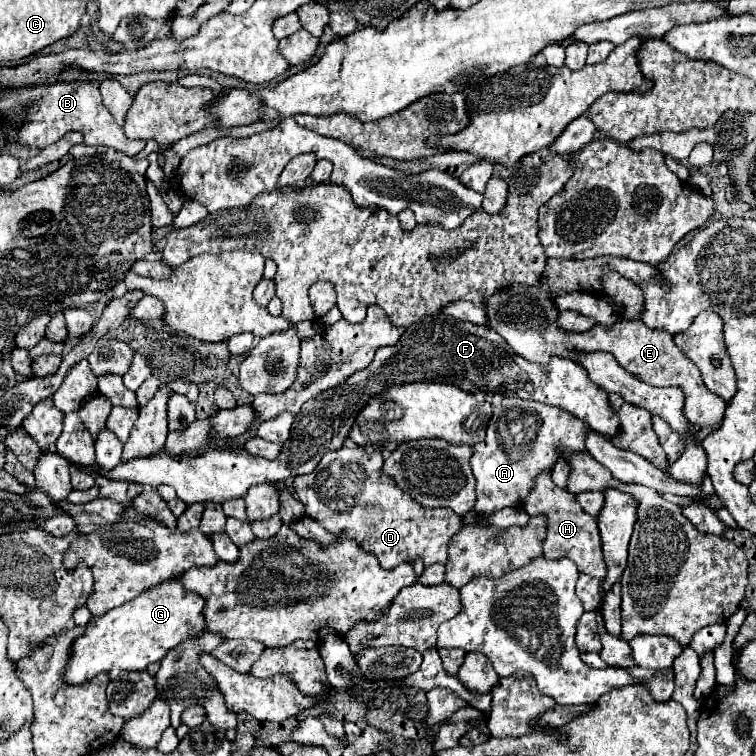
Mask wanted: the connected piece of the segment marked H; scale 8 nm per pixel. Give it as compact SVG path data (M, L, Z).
M543 473L535 479L535 487L529 493L523 507L531 517L543 515L547 519L547 535L543 539L543 557L547 557L547 559L569 557L569 559L575 561L575 565L579 567L581 573L603 579L605 565L603 565L603 553L601 553L601 539L599 539L597 521L581 509L581 505L575 501L573 493L553 485L551 473Z

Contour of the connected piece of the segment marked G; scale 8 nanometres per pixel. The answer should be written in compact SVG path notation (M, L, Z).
M179 579L163 581L151 587L147 593L107 611L101 617L93 617L87 629L71 645L63 679L67 685L83 685L99 673L113 669L143 671L149 663L157 663L165 653L185 639L203 631L205 621L201 615L203 599L197 593L189 593L179 585Z

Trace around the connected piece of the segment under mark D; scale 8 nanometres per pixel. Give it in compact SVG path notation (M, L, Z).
M345 445L337 451L327 451L311 473L299 475L293 479L293 487L295 487L297 499L305 505L307 517L315 519L323 529L327 529L337 537L345 535L353 539L363 551L373 553L379 559L379 565L383 569L395 569L401 563L407 563L407 561L415 563L417 559L421 559L425 567L431 563L449 561L449 541L465 527L463 517L451 509L427 509L419 505L417 501L407 497L407 493L403 493L391 477L381 473L381 465L383 465L381 453L377 451L367 453L359 445L355 447Z

